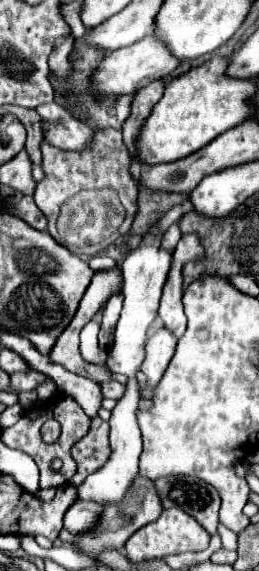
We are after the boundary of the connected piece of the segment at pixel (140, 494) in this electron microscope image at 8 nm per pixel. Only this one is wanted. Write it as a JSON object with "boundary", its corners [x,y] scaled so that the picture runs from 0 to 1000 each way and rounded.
{"boundary":[[[533,834],[533,841],[517,844],[517,855],[486,865],[486,876],[471,879],[471,883],[456,883],[456,890],[402,890],[402,897],[394,897],[394,907],[386,907],[386,914],[378,914],[378,921],[371,921],[371,928],[363,932],[347,932],[347,935],[332,935],[332,939],[278,939],[263,928],[232,928],[232,946],[263,946],[263,949],[293,949],[301,956],[317,956],[324,963],[355,963],[363,970],[378,970],[386,963],[402,963],[402,960],[448,960],[448,963],[471,963],[479,960],[479,953],[486,953],[486,946],[525,932],[525,928],[541,928],[548,921],[564,921],[564,918],[579,918],[579,914],[595,914],[595,911],[610,911],[618,907],[618,900],[625,900],[625,883],[618,883],[618,872],[610,872],[610,865],[602,865],[602,855],[595,855],[595,848],[579,844],[579,841],[548,841],[541,834]]]}

